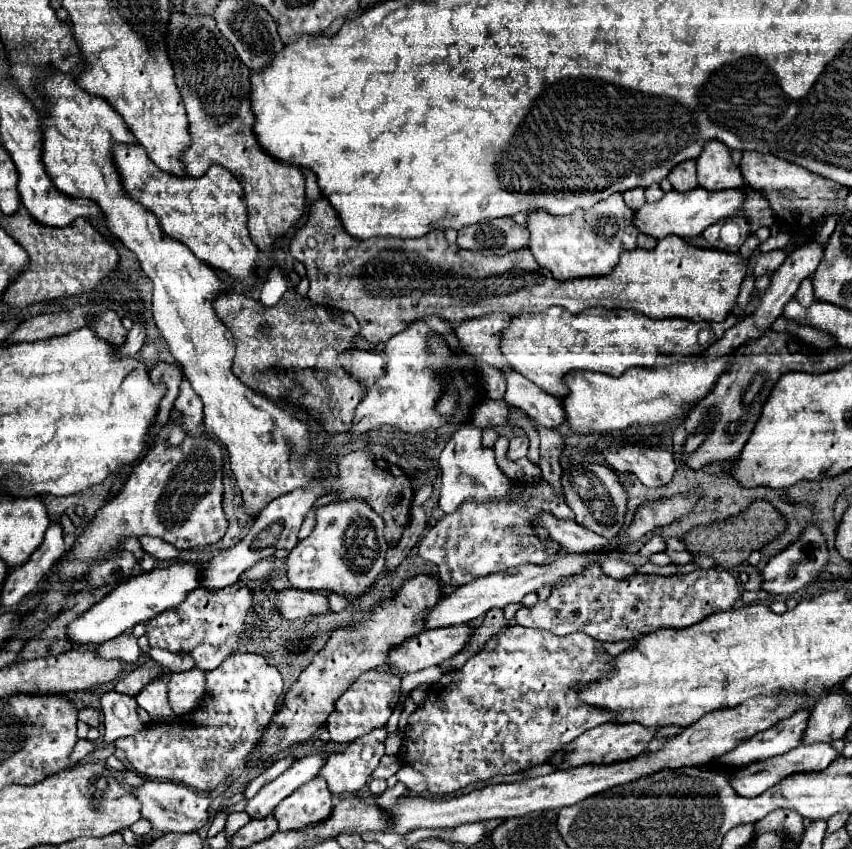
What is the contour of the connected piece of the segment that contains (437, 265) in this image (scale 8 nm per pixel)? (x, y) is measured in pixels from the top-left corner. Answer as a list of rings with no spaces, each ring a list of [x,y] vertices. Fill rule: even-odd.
[[[325,197],[311,205],[307,223],[297,229],[291,247],[291,255],[301,261],[307,269],[309,279],[309,299],[331,307],[333,313],[353,313],[361,325],[361,337],[367,343],[387,343],[393,335],[403,331],[407,323],[425,319],[429,315],[439,315],[447,319],[453,327],[463,319],[475,319],[491,311],[507,311],[511,315],[521,313],[541,313],[553,305],[565,307],[571,313],[585,311],[589,307],[603,309],[635,309],[651,319],[679,317],[689,321],[709,321],[719,323],[733,313],[737,305],[737,295],[741,283],[749,273],[749,263],[737,253],[725,253],[715,249],[699,249],[689,241],[669,235],[657,243],[653,251],[633,249],[625,251],[613,269],[605,277],[587,277],[573,281],[555,281],[549,271],[543,271],[533,261],[529,248],[513,251],[503,257],[487,257],[479,251],[467,251],[457,245],[449,245],[443,231],[431,231],[421,239],[369,239],[359,241],[351,237],[337,211],[329,205]]]

